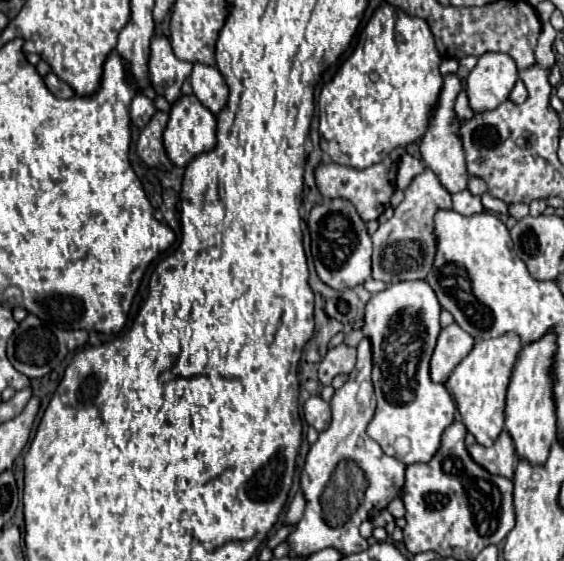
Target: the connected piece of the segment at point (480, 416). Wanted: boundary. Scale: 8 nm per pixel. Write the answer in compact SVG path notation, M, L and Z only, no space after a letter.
M506 332L500 338L476 342L472 352L452 370L450 378L446 380L446 386L452 398L456 400L466 430L472 432L476 442L482 446L494 444L494 440L502 432L504 424L498 424L498 418L502 418L504 414L506 390L510 384L514 364L518 362L520 350L522 350L522 342L514 332Z

